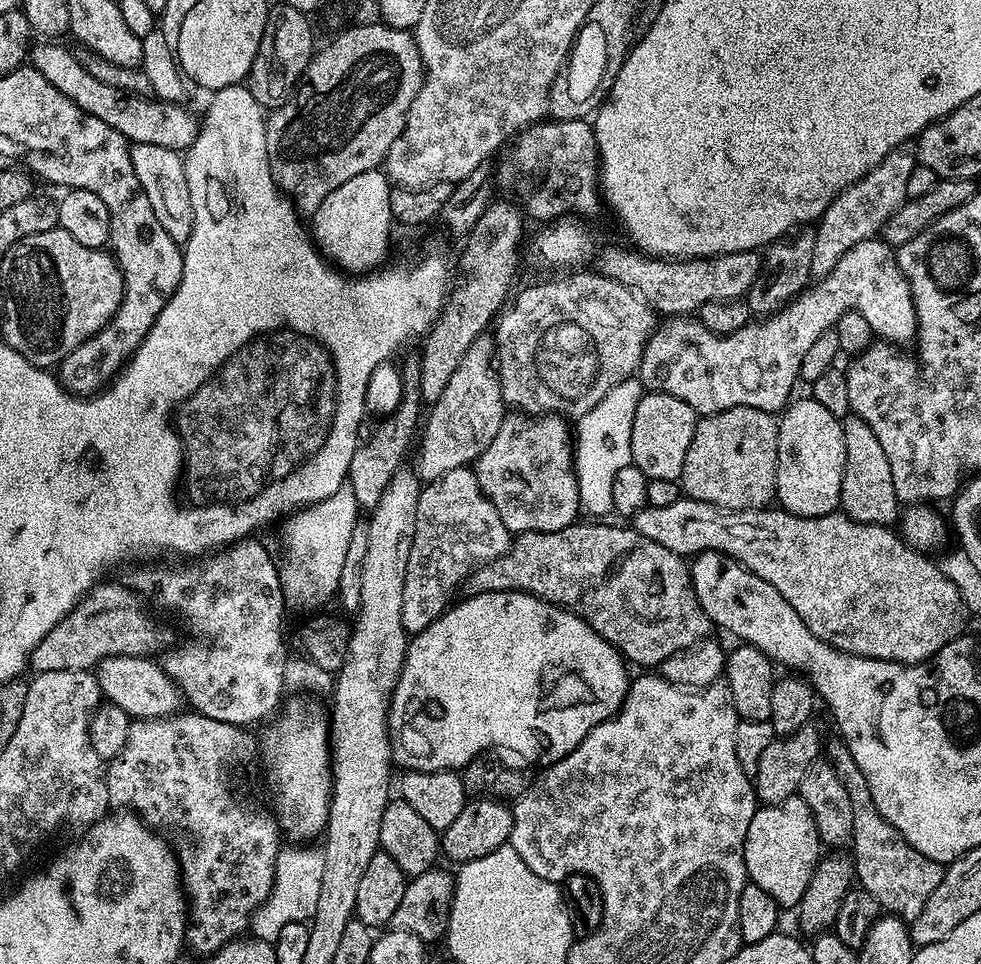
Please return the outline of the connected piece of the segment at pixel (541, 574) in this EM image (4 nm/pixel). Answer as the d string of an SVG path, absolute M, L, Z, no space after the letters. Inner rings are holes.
M577 522L553 532L522 532L512 545L489 564L472 569L466 581L467 595L483 592L529 592L541 596L552 604L576 613L606 642L610 642L625 661L659 666L670 654L686 650L697 640L707 640L713 635L712 619L704 610L692 585L692 570L685 557L650 542L635 527L611 528L608 522Z

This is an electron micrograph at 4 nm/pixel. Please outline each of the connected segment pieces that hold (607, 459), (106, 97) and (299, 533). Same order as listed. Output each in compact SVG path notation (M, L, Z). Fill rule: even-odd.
M639 379L623 380L606 393L606 398L594 406L574 424L574 455L580 512L588 518L608 518L613 515L614 478L622 466L632 463L630 454L630 429L634 426L634 414L646 389Z
M36 42L30 49L31 67L38 70L38 74L42 74L42 78L46 78L46 82L50 82L58 90L62 90L62 94L66 94L66 98L73 100L82 110L86 110L86 114L94 114L94 118L99 118L101 122L106 122L106 126L110 126L114 130L118 130L118 134L122 134L125 140L132 144L145 144L146 146L166 146L166 150L174 150L183 153L192 143L198 131L198 120L192 117L192 112L188 108L183 108L183 103L172 103L170 101L162 101L153 98L148 94L137 94L135 92L123 92L114 86L106 86L106 82L98 82L98 78L94 78L94 74L90 74L84 69L83 63L78 56L74 56L68 49L63 48L60 42Z
M345 486L339 488L334 494L330 494L330 498L326 498L322 502L317 504L309 504L308 507L299 509L287 517L283 521L284 533L280 536L280 552L281 556L278 556L278 567L280 570L280 581L282 582L282 590L284 591L284 602L289 609L292 608L316 608L312 610L320 610L324 603L329 599L330 601L335 597L338 590L338 577L342 575L342 562L346 559L346 550L350 547L350 534L354 534L354 526L358 523L358 505L354 498L354 490Z

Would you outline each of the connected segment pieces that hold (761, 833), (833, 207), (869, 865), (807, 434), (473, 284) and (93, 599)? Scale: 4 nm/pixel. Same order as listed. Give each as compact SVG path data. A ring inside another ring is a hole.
M798 794L786 798L786 802L757 807L754 818L750 818L750 830L746 830L744 861L749 881L762 886L776 905L784 910L799 905L806 886L810 886L810 874L814 874L821 859L822 845L814 814L810 814L810 806Z
M911 143L902 144L886 154L886 158L882 158L882 162L874 166L874 170L870 170L861 180L833 198L814 228L816 241L812 263L813 277L830 274L830 270L838 266L838 258L842 258L842 254L849 252L858 242L873 239L883 229L885 222L908 199L906 182L910 179L910 173L916 169L917 163L915 147Z
M833 738L829 744L827 741L826 759L834 766L838 778L842 778L846 794L850 794L850 807L854 809L850 855L859 887L869 892L885 913L905 922L918 918L918 914L922 914L922 906L926 906L926 898L930 898L930 894L934 894L934 886L942 882L945 865L926 858L926 854L918 854L918 850L914 850L914 846L910 846L906 838L902 838L902 834L898 834L898 830L894 830L894 826L878 814L866 774L858 770L858 762L854 762L854 754L850 754L843 740Z
M793 399L778 416L775 499L779 507L795 516L825 516L837 511L845 466L846 442L841 417L830 414L817 400Z
M507 199L498 200L489 203L482 218L478 218L478 222L463 241L465 244L464 253L460 256L460 285L451 289L450 295L444 301L443 312L427 336L423 337L424 349L418 353L418 359L420 398L425 405L436 404L438 398L442 398L442 392L449 385L454 370L458 370L462 358L466 358L466 350L470 350L470 346L474 346L474 342L487 333L484 332L487 328L489 331L490 325L499 317L513 291L512 279L515 278L516 267L520 264L520 243L524 240L525 217L517 205L516 209L514 205L507 204L512 203Z
M101 582L82 597L74 610L38 646L32 651L30 668L33 673L46 670L82 670L95 669L111 656L155 657L170 642L166 629L140 606L137 593L123 583L108 584ZM165 643L165 644L164 644ZM157 652L157 654L155 653Z

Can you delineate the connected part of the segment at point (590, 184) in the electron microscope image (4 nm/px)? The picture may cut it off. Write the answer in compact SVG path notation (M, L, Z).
M548 118L532 124L507 145L499 160L496 172L494 168L495 187L509 192L504 193L509 197L528 195L522 208L529 217L544 220L540 222L555 222L569 214L592 216L600 204L602 208L602 192L598 187L600 151L596 149L593 125L587 119Z

